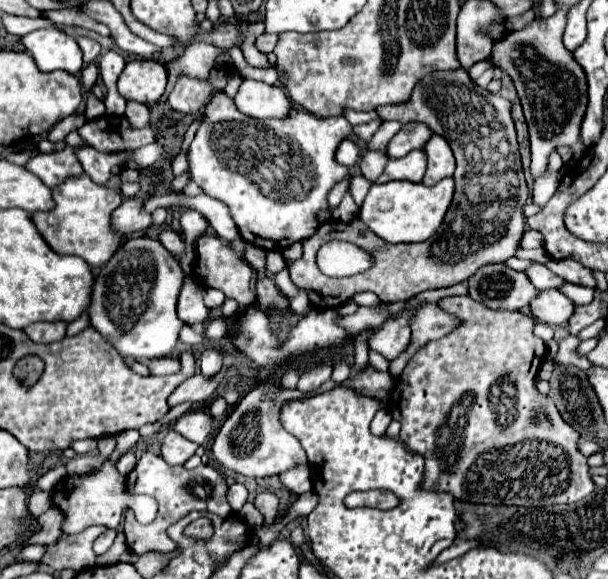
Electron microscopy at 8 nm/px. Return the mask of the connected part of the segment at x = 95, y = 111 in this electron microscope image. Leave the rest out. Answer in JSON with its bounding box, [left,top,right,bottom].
[85,90,105,120]

